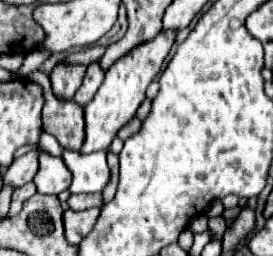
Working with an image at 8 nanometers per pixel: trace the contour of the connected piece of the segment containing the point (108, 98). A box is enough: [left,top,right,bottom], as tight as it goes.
[82,31,178,153]

